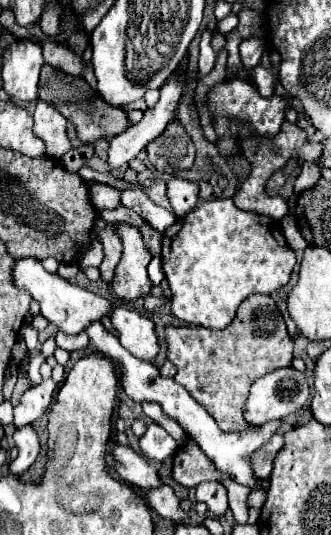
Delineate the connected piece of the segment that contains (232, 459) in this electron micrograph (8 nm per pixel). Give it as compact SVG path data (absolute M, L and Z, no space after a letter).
M102 323L90 325L90 327L86 329L86 333L88 333L92 345L94 345L102 355L110 357L112 361L116 361L116 363L120 365L120 385L122 385L122 389L124 389L124 393L126 393L128 397L132 397L132 399L138 401L138 403L154 401L154 403L162 405L164 415L168 415L168 417L172 417L174 421L180 423L180 427L186 431L186 435L188 435L192 441L196 441L196 445L200 445L200 449L204 451L206 457L210 457L210 461L214 461L216 469L226 471L232 481L236 481L236 483L240 483L240 485L244 485L244 487L250 489L248 507L260 509L260 507L264 505L264 501L266 501L266 489L262 487L262 481L252 473L250 459L252 459L252 453L254 453L256 449L260 449L260 447L276 433L280 421L268 421L268 423L264 423L264 425L260 425L260 427L248 427L248 429L242 429L242 431L222 431L222 429L216 425L214 417L208 415L208 411L206 411L198 401L194 401L192 395L188 395L186 389L184 389L180 383L176 383L174 379L164 379L164 377L160 375L158 367L154 367L152 363L140 361L140 359L132 357L132 353L128 353L128 351L120 345L120 341L104 329Z

